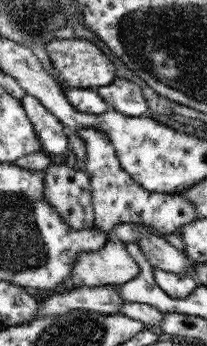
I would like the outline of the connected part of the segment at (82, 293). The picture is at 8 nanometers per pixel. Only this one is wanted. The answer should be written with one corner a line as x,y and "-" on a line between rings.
106,285
93,288
75,286
70,290
46,295
40,302
37,317
62,315
76,309
94,311
100,314
120,313
126,301
118,293
118,285

